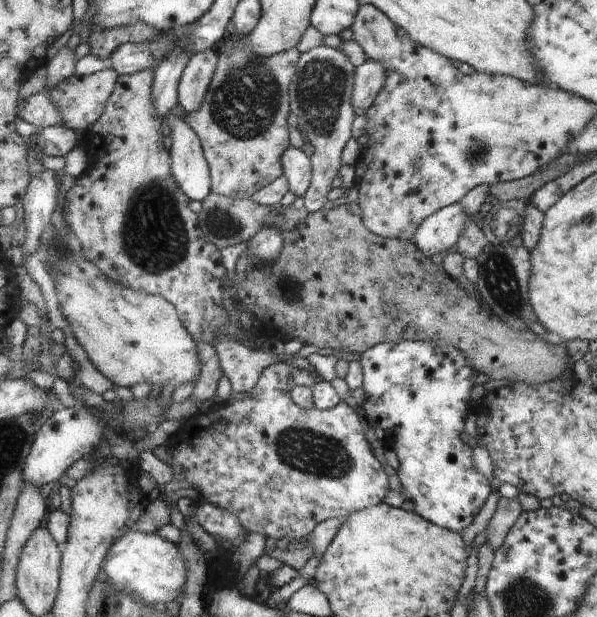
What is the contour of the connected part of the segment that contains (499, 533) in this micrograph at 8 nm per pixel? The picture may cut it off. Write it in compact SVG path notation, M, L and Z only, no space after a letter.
M501 497L497 501L497 508L489 520L489 524L486 526L484 543L496 551L503 544L505 537L522 511L523 508L517 502L517 498Z

